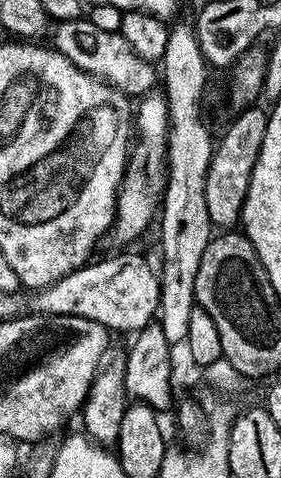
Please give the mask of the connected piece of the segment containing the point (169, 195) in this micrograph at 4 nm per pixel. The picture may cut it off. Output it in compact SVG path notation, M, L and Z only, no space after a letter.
M175 22L170 27L168 49L164 49L164 57L160 61L160 83L166 86L166 169L164 172L164 190L160 200L160 223L162 219L162 267L160 266L160 305L158 315L164 329L164 337L168 337L171 345L178 345L185 340L188 333L188 320L192 318L192 309L196 306L194 290L196 289L196 272L200 270L200 257L204 257L204 249L208 249L212 238L212 224L208 217L208 204L204 201L204 181L208 175L208 165L214 156L215 136L210 136L206 123L202 120L200 105L202 93L206 89L206 71L208 64L197 44L195 24Z

